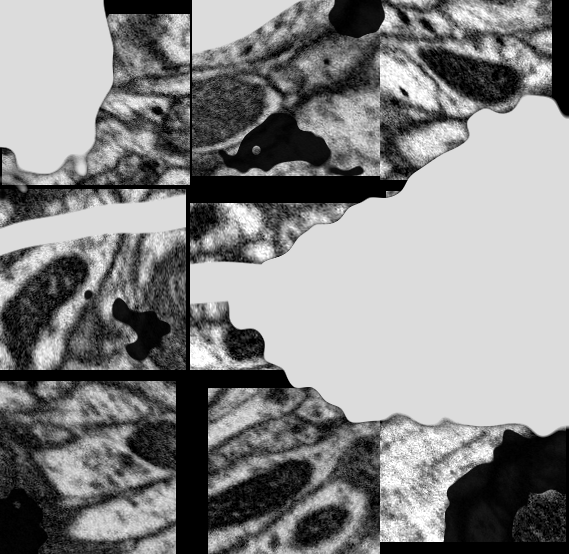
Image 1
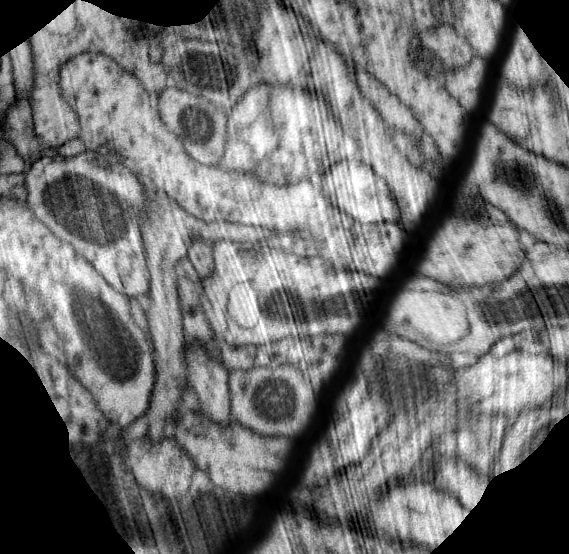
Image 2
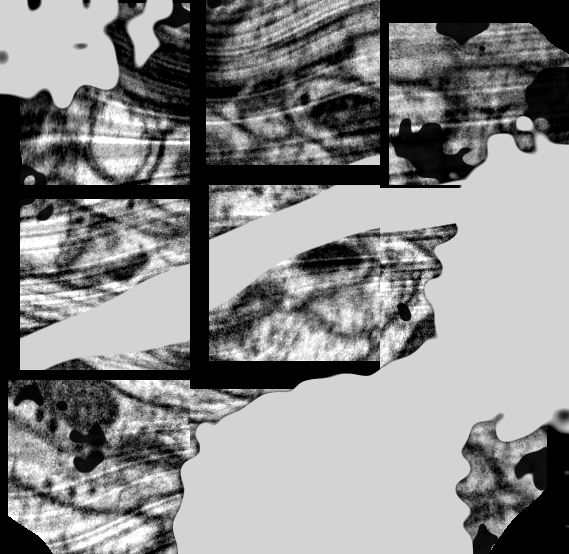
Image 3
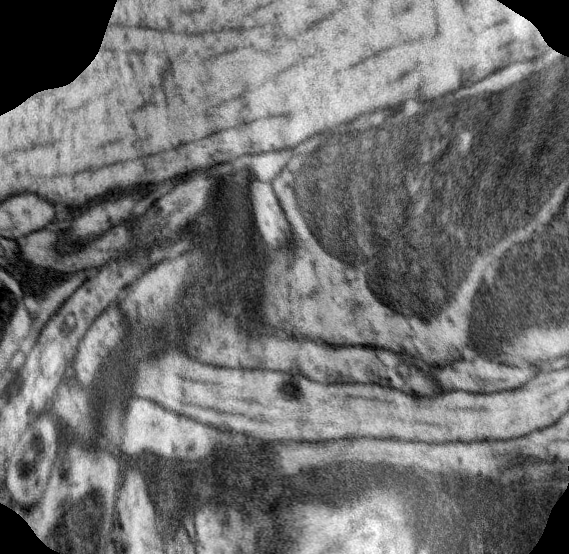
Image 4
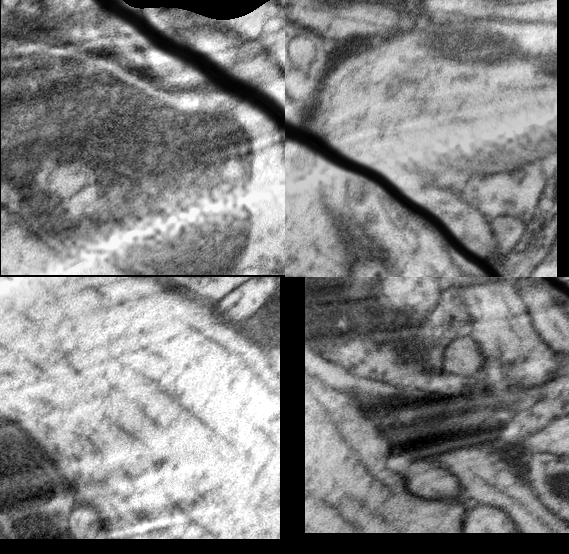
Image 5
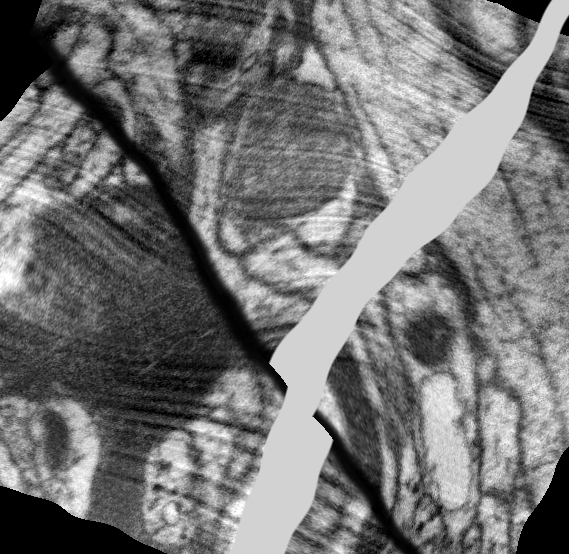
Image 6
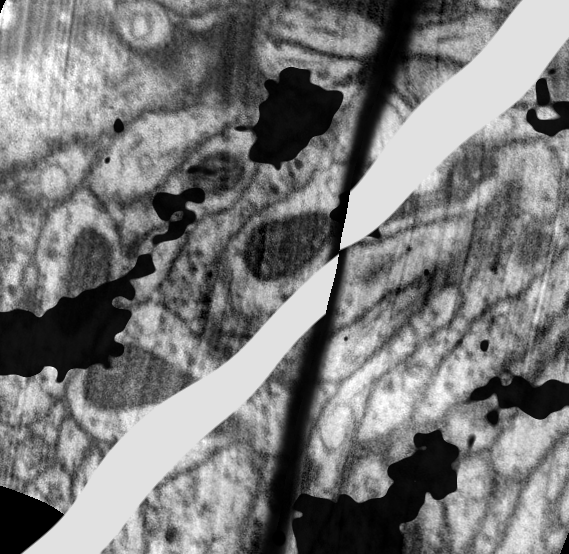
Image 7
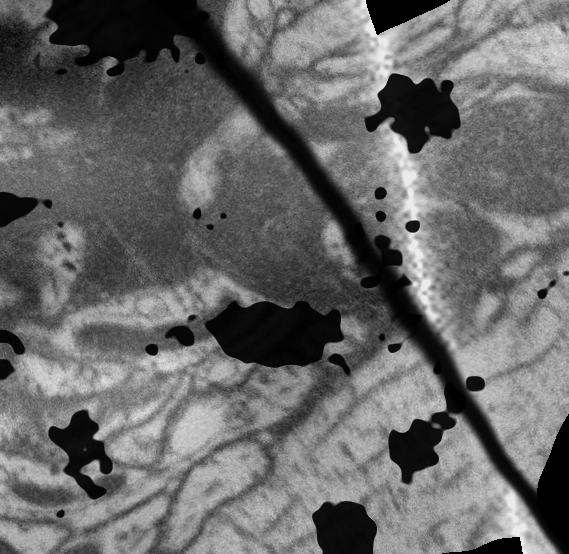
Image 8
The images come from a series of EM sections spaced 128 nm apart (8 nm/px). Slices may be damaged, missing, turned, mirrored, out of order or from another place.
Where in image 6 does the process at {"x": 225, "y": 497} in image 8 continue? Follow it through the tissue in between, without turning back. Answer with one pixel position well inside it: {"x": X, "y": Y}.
{"x": 498, "y": 468}

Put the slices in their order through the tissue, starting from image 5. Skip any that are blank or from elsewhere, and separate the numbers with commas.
5, 4, 8, 6, 1, 3, 7, 2

